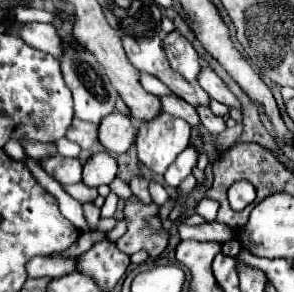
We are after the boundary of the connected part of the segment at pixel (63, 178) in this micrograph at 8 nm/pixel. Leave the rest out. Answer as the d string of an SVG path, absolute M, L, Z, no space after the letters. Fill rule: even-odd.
M52 154L40 160L40 166L56 178L60 184L76 184L82 180L82 164L78 158L66 158L60 154Z

